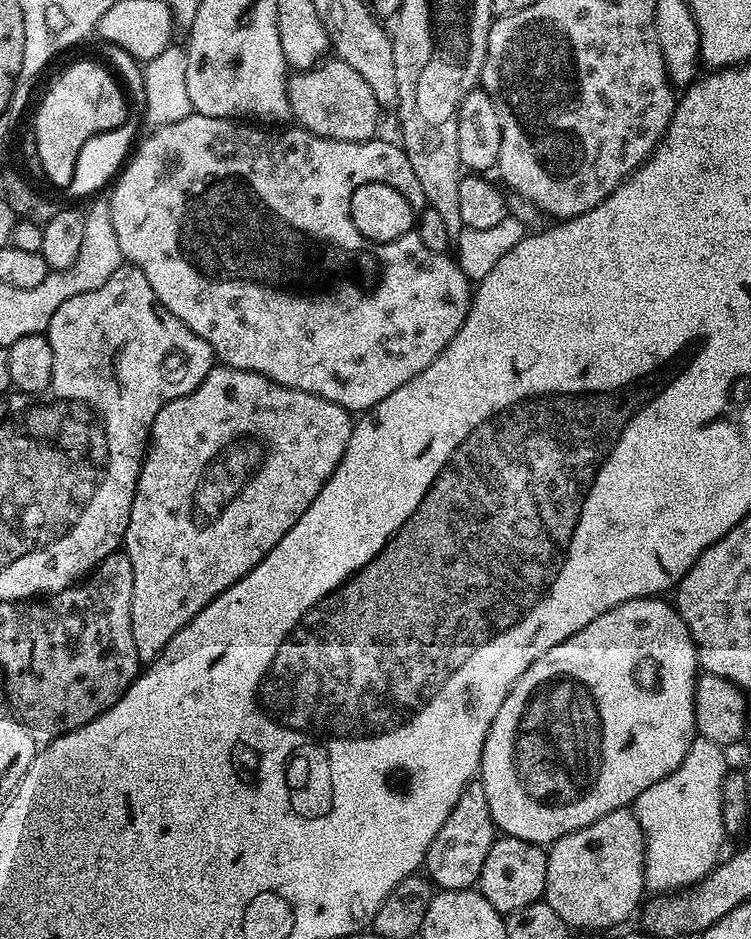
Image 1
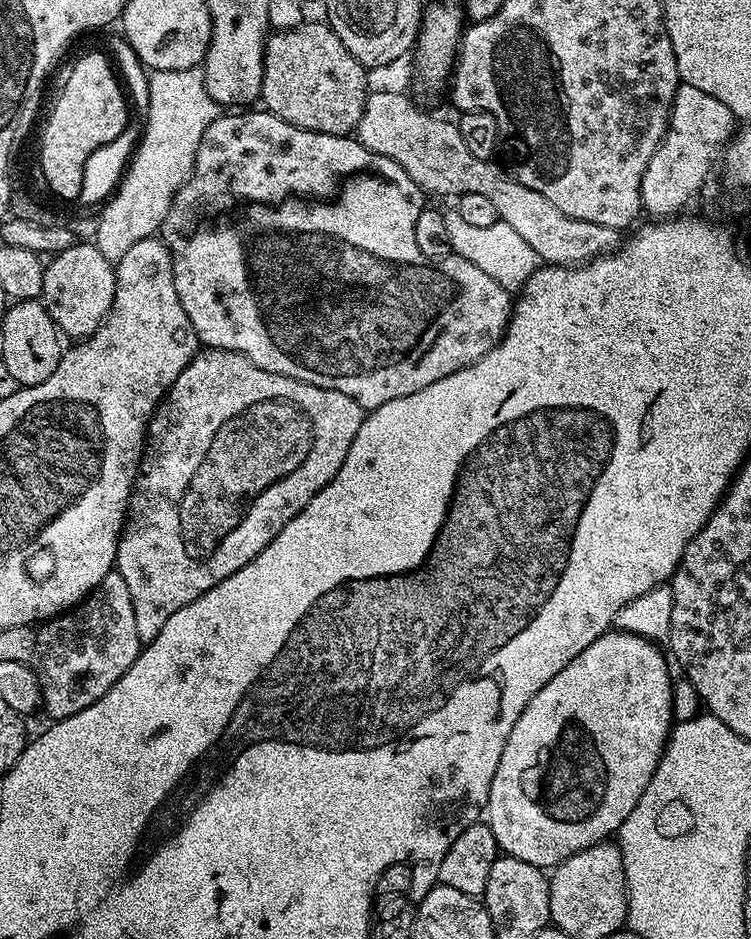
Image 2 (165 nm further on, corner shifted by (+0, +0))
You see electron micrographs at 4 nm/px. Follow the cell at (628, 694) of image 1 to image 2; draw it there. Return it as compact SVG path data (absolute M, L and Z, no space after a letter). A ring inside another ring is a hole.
M609 630L590 642L578 658L558 670L530 698L518 722L514 722L506 746L502 746L502 758L498 758L498 770L494 770L494 782L490 782L486 823L501 853L551 870L583 848L605 843L619 833L622 822L630 818L630 810L638 806L642 790L654 778L668 733L674 727L674 676L668 673L666 656L664 661L656 648L659 647L644 636Z

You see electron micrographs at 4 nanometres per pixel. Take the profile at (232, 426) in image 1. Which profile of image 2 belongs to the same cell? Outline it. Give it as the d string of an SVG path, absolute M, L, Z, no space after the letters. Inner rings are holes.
M204 348L197 351L195 358L174 378L174 382L164 393L152 420L148 424L148 434L144 445L144 455L140 458L140 468L136 472L136 481L132 484L132 496L128 500L128 515L124 528L120 532L120 541L116 551L115 571L126 578L126 590L130 590L130 602L134 602L134 623L138 625L138 638L141 645L149 644L166 626L166 618L170 614L182 610L190 602L194 602L206 590L216 588L218 582L230 578L242 566L249 564L266 546L322 490L332 481L334 474L346 462L346 454L350 454L350 446L362 426L366 409L358 406L354 398L346 398L346 394L338 394L338 390L326 390L322 386L307 384L282 374L274 374L270 370L262 370L262 366L254 366L250 358L241 352L231 352L221 348Z

